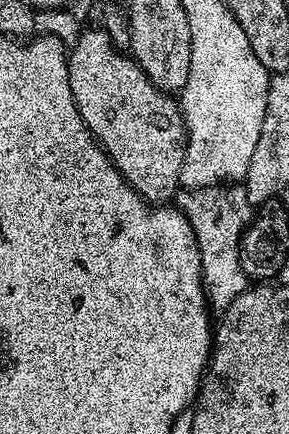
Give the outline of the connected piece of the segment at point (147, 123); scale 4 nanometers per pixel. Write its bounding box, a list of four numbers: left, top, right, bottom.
[72,52,186,203]

